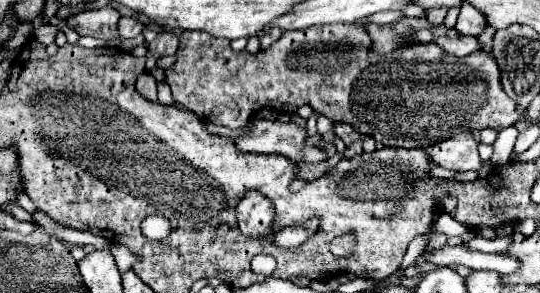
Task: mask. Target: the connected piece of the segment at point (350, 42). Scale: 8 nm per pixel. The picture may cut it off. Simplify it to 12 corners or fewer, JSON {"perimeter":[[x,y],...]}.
{"perimeter":[[346,23],[232,51],[180,35],[176,105],[244,127],[310,105],[382,145],[522,117],[498,65],[434,43],[378,55]]}

